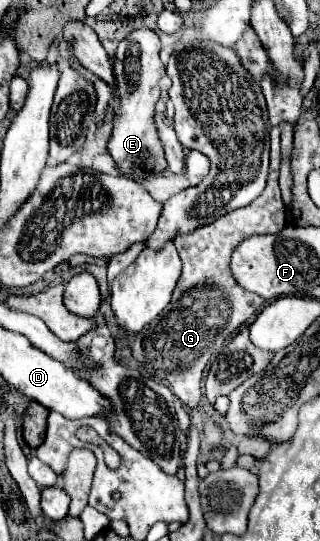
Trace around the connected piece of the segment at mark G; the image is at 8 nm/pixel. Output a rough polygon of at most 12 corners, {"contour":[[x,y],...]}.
{"contour":[[280,127],[264,193],[174,239],[168,307],[130,341],[148,377],[198,407],[210,357],[262,309],[232,249],[286,225]]}

